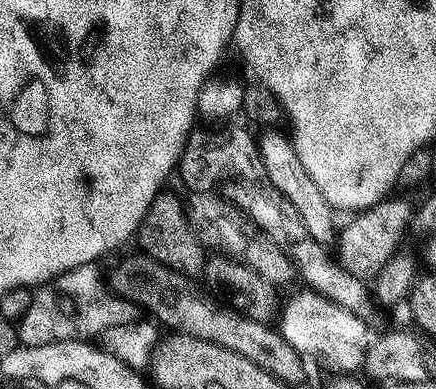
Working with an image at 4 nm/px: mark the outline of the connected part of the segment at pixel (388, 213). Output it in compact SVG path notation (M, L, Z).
M398 195L380 201L375 207L362 209L345 226L340 226L337 245L341 247L340 260L344 262L350 273L362 279L376 278L382 267L398 253L402 246L401 236L405 228L414 220L415 205L404 201Z

